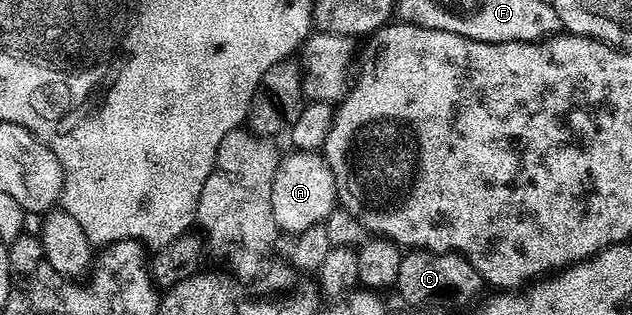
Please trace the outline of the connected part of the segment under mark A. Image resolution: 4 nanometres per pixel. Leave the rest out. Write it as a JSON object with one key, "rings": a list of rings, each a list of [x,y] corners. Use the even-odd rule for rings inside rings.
{"rings":[[[290,151],[290,154],[283,156],[278,163],[276,179],[272,179],[272,215],[276,219],[279,230],[283,234],[292,233],[299,235],[306,228],[313,225],[320,225],[336,208],[336,183],[332,171],[328,167],[325,156],[318,151]]]}

